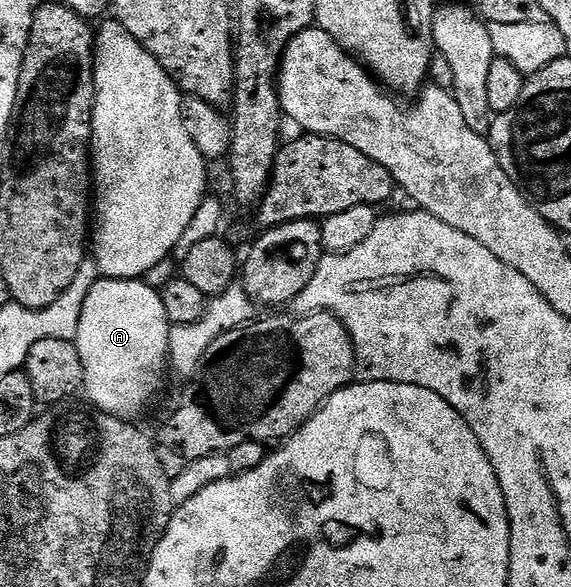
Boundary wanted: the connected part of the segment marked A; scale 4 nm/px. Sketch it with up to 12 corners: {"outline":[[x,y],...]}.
{"outline":[[96,280],[75,345],[83,394],[139,420],[170,367],[166,305]]}

